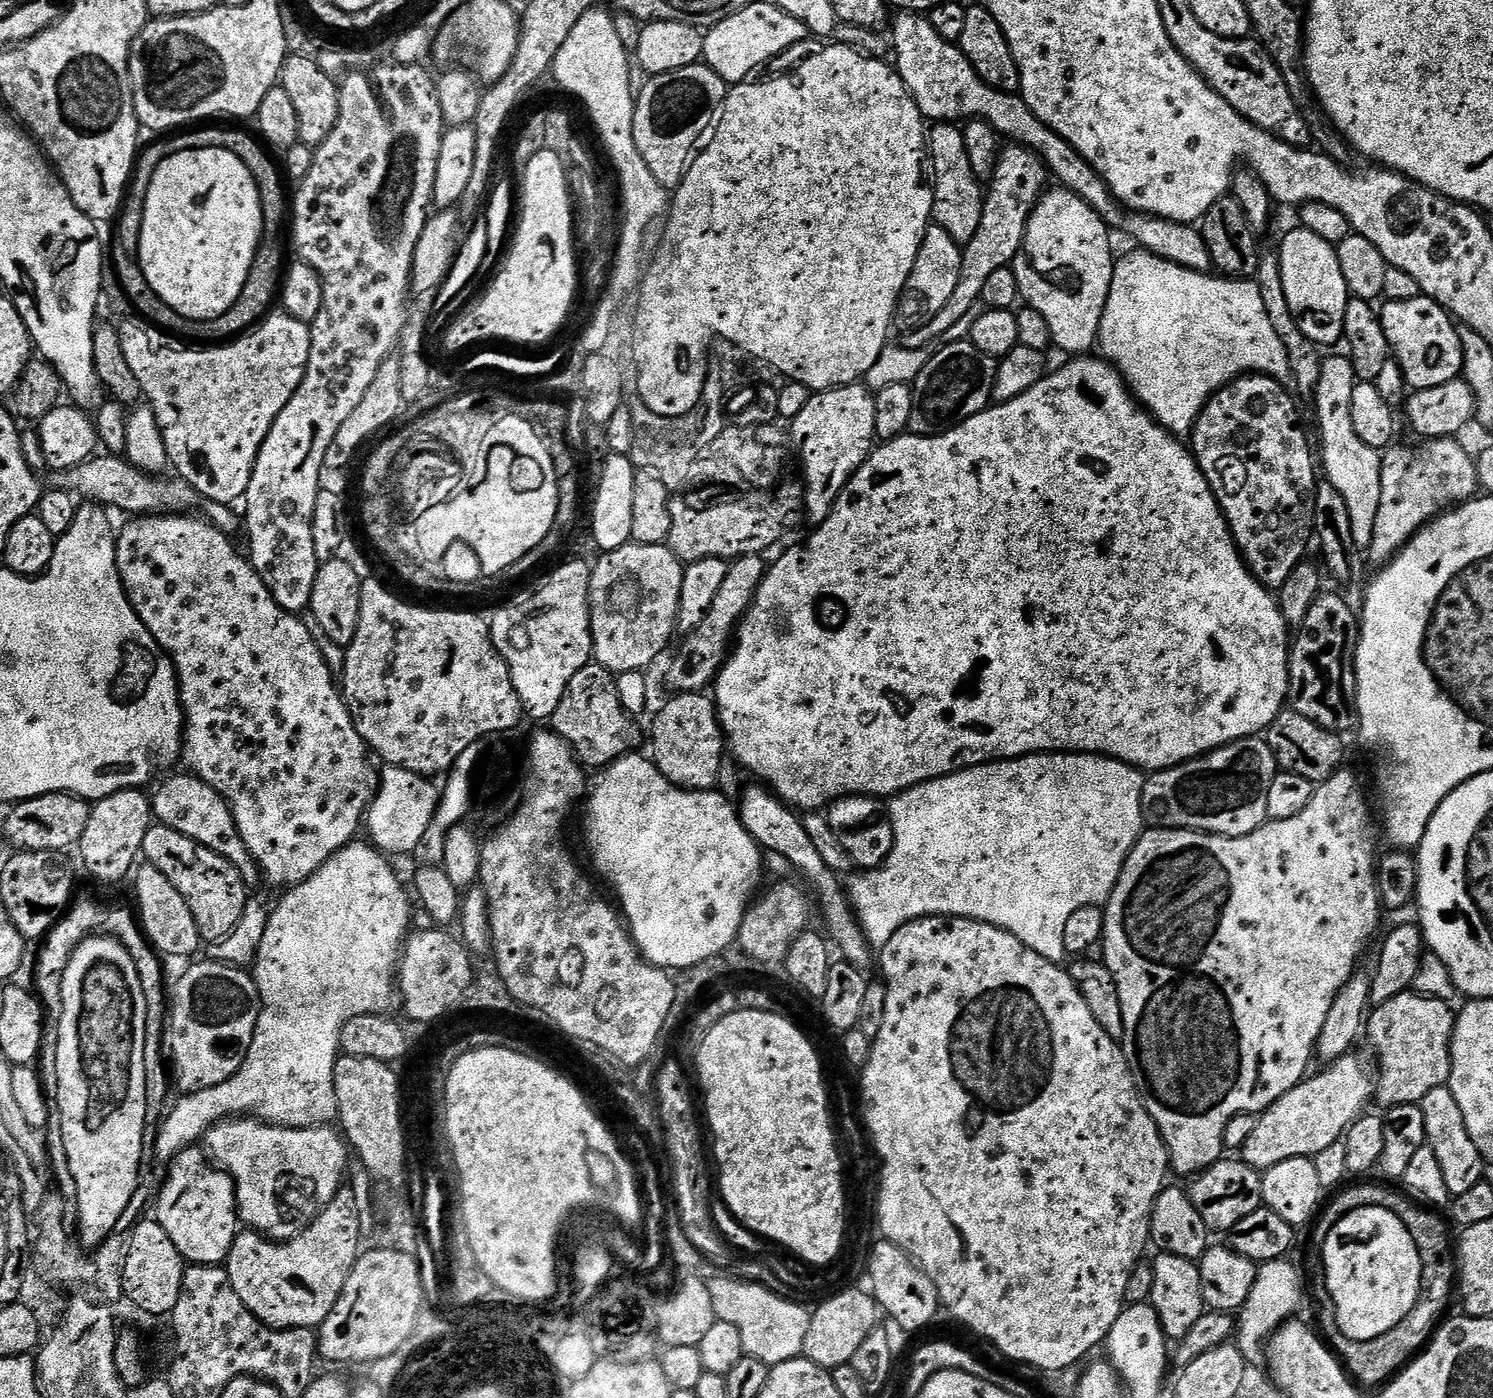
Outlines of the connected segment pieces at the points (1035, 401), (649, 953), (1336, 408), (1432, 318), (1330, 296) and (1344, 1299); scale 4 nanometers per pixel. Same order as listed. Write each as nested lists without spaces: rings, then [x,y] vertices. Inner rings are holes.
[[[1080,354],[1069,359],[1072,360],[1069,364],[1062,365],[1057,372],[1049,371],[1038,382],[1038,386],[1030,386],[1026,394],[1018,394],[1018,398],[1005,404],[993,403],[984,411],[974,414],[974,418],[966,418],[957,428],[951,428],[941,436],[905,434],[883,441],[868,461],[850,477],[848,484],[838,494],[831,514],[813,531],[816,533],[809,538],[808,545],[805,548],[792,548],[782,553],[773,564],[771,562],[757,586],[752,604],[739,620],[727,659],[716,674],[714,703],[731,758],[745,773],[748,771],[752,778],[771,789],[785,804],[796,810],[824,810],[832,801],[839,800],[845,794],[891,798],[915,784],[961,772],[963,768],[990,764],[993,760],[1031,756],[1034,752],[1095,752],[1097,756],[1109,756],[1151,774],[1185,764],[1188,760],[1204,756],[1235,740],[1267,733],[1274,718],[1285,711],[1288,704],[1290,625],[1284,620],[1277,597],[1260,584],[1245,564],[1244,557],[1236,548],[1228,520],[1221,512],[1216,495],[1202,474],[1195,455],[1185,445],[1184,449],[1180,445],[1183,443],[1152,417],[1151,412],[1132,395],[1123,376],[1107,360],[1095,360],[1094,357],[1092,354]]]
[[[629,754],[619,756],[613,764],[599,769],[595,773],[596,781],[591,781],[586,792],[586,803],[584,808],[584,840],[588,843],[588,852],[592,855],[592,864],[612,883],[612,888],[616,891],[616,896],[620,899],[618,903],[619,911],[626,921],[626,927],[631,935],[632,941],[639,948],[641,956],[650,964],[656,964],[665,970],[679,970],[681,968],[692,967],[695,964],[708,959],[711,956],[719,956],[727,953],[727,948],[737,943],[742,918],[748,910],[748,905],[754,899],[756,887],[760,884],[760,870],[762,870],[761,855],[762,849],[752,835],[742,826],[737,809],[733,801],[723,795],[719,790],[705,790],[696,792],[692,788],[680,788],[676,784],[670,783],[656,769],[647,755]]]
[[[1347,398],[1318,401],[1316,424],[1320,427],[1318,456],[1322,461],[1323,475],[1342,494],[1342,499],[1346,502],[1346,507],[1350,512],[1350,528],[1353,531],[1355,547],[1367,550],[1374,538],[1378,506],[1382,496],[1381,453],[1375,448],[1366,446],[1366,442],[1358,438],[1358,433],[1354,430],[1354,421],[1350,419],[1350,402]],[[1322,459],[1324,459],[1324,464]]]
[[[1422,294],[1418,298],[1410,298],[1410,302],[1394,302],[1389,300],[1383,306],[1385,308],[1381,307],[1379,309],[1382,330],[1386,332],[1386,342],[1388,343],[1391,355],[1402,370],[1404,383],[1409,389],[1419,390],[1442,386],[1461,375],[1464,367],[1464,355],[1460,345],[1460,333],[1453,317],[1445,312],[1437,300],[1431,300],[1428,296]]]
[[[1296,226],[1278,244],[1283,289],[1298,328],[1314,345],[1340,344],[1344,335],[1346,306],[1350,299],[1342,266],[1338,266],[1336,249],[1322,242],[1318,234]]]
[[[1359,1208],[1326,1238],[1323,1287],[1328,1289],[1336,1311],[1336,1327],[1346,1338],[1366,1342],[1394,1330],[1420,1297],[1422,1262],[1410,1230],[1385,1208]]]

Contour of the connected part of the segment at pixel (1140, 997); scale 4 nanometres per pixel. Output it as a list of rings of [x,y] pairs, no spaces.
[[[1347,770],[1335,772],[1331,778],[1325,780],[1323,784],[1317,787],[1316,793],[1310,798],[1310,806],[1306,806],[1306,810],[1294,814],[1294,818],[1282,818],[1281,820],[1268,820],[1258,830],[1254,830],[1245,836],[1213,836],[1206,832],[1190,832],[1179,828],[1152,828],[1145,831],[1140,839],[1136,841],[1136,845],[1132,847],[1132,852],[1126,858],[1126,862],[1122,866],[1122,874],[1118,878],[1118,882],[1114,886],[1112,895],[1108,898],[1106,911],[1104,914],[1104,958],[1102,963],[1110,970],[1110,974],[1114,974],[1114,982],[1118,986],[1118,998],[1122,998],[1122,1022],[1124,1023],[1124,1039],[1122,1047],[1124,1049],[1124,1057],[1128,1059],[1128,1065],[1132,1071],[1132,1077],[1136,1083],[1136,1088],[1140,1091],[1140,1097],[1144,1100],[1146,1110],[1150,1114],[1150,1118],[1154,1118],[1154,1122],[1158,1126],[1158,1130],[1162,1134],[1164,1144],[1168,1147],[1168,1162],[1173,1173],[1176,1172],[1180,1176],[1188,1176],[1187,1178],[1195,1178],[1200,1173],[1205,1172],[1212,1164],[1217,1164],[1225,1155],[1224,1147],[1224,1131],[1226,1130],[1226,1122],[1230,1122],[1230,1118],[1242,1116],[1245,1114],[1259,1114],[1265,1108],[1278,1098],[1282,1098],[1282,1094],[1286,1094],[1294,1085],[1299,1084],[1305,1079],[1306,1073],[1309,1071],[1308,1059],[1313,1059],[1316,1051],[1316,1043],[1318,1042],[1318,1034],[1322,1034],[1322,1026],[1326,1023],[1326,1014],[1330,1014],[1330,1006],[1334,1006],[1334,998],[1338,998],[1338,994],[1342,990],[1342,986],[1346,986],[1346,982],[1352,977],[1352,973],[1357,971],[1360,955],[1364,952],[1364,947],[1368,944],[1368,939],[1372,936],[1372,931],[1380,924],[1380,912],[1382,913],[1382,897],[1380,894],[1380,885],[1378,883],[1378,851],[1376,852],[1376,832],[1378,836],[1378,824],[1372,821],[1372,808],[1368,805],[1368,800],[1364,797],[1364,788],[1356,781],[1356,776]]]

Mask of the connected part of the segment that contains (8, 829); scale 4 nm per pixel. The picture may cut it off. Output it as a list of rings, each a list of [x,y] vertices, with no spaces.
[[[51,792],[35,796],[29,800],[19,801],[7,809],[8,817],[4,820],[4,836],[13,844],[13,849],[25,852],[54,852],[64,854],[67,848],[75,849],[79,845],[82,834],[86,830],[86,822],[90,822],[92,804],[82,800],[70,792]]]

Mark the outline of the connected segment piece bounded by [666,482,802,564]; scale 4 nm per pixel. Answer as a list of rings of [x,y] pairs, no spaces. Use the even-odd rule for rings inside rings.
[[[781,483],[775,489],[776,501],[772,504],[772,512],[762,508],[754,498],[746,496],[732,500],[729,504],[712,504],[709,508],[687,508],[682,501],[673,499],[670,503],[670,534],[667,538],[668,549],[677,556],[684,564],[693,564],[702,558],[722,558],[729,562],[736,561],[741,556],[759,556],[766,553],[767,548],[772,548],[780,540],[784,532],[784,519],[795,508],[799,509],[802,504],[802,488],[799,483]]]

